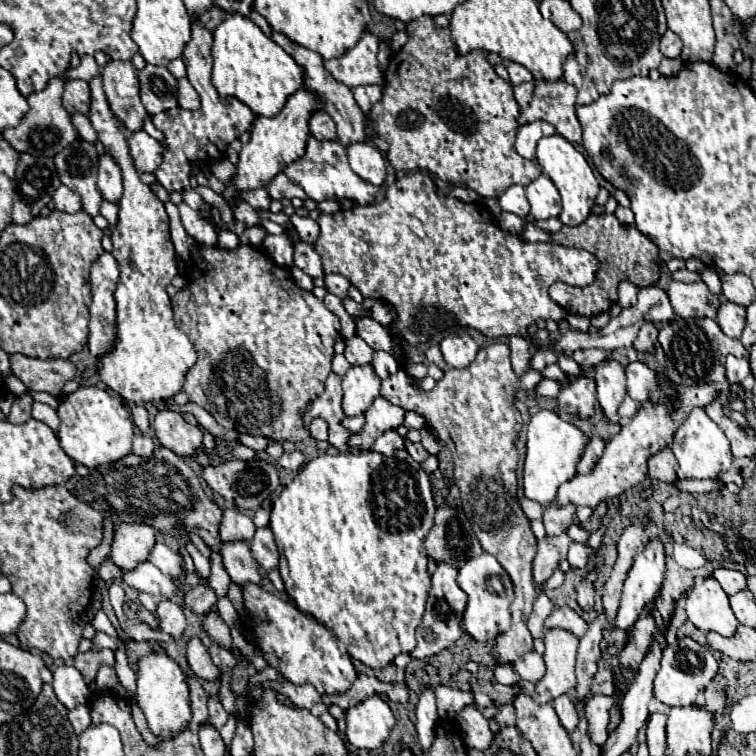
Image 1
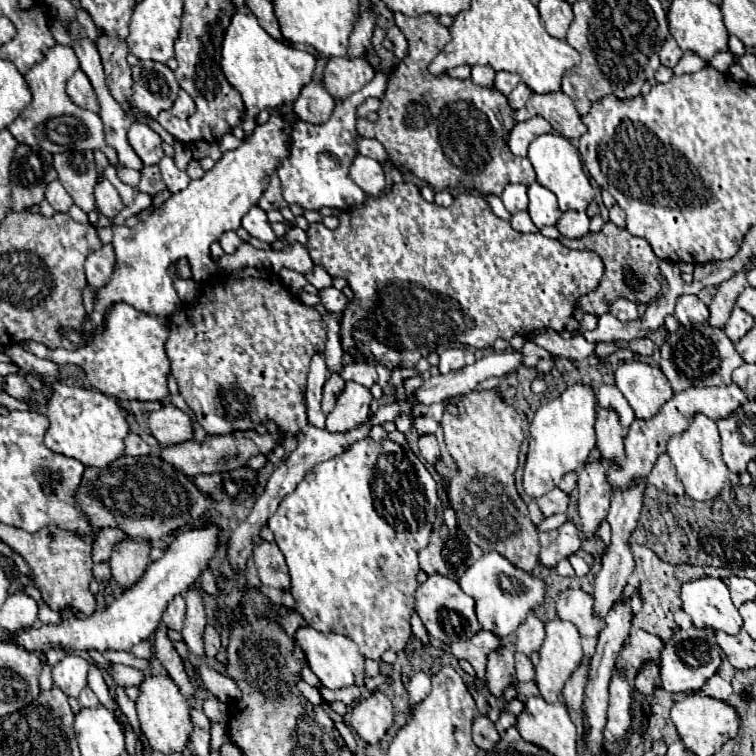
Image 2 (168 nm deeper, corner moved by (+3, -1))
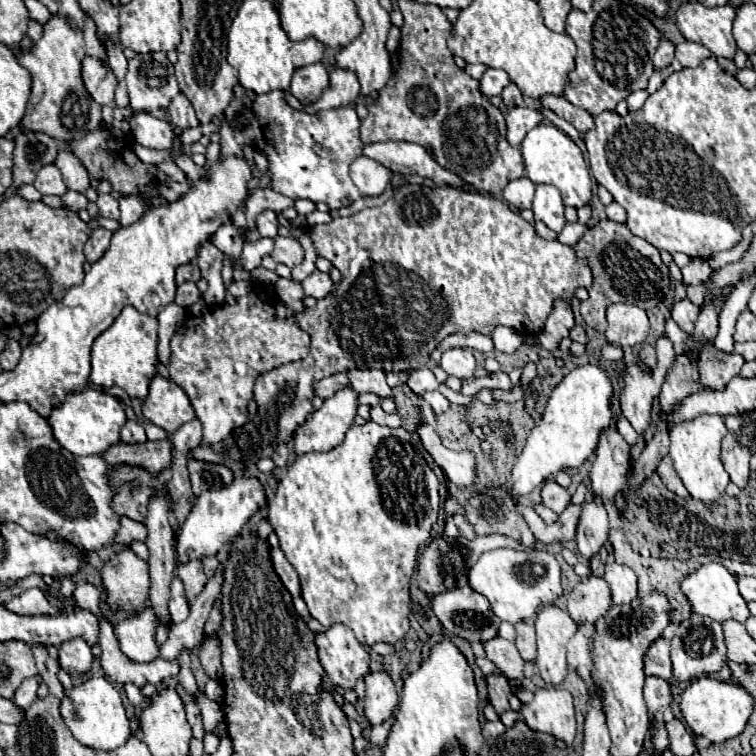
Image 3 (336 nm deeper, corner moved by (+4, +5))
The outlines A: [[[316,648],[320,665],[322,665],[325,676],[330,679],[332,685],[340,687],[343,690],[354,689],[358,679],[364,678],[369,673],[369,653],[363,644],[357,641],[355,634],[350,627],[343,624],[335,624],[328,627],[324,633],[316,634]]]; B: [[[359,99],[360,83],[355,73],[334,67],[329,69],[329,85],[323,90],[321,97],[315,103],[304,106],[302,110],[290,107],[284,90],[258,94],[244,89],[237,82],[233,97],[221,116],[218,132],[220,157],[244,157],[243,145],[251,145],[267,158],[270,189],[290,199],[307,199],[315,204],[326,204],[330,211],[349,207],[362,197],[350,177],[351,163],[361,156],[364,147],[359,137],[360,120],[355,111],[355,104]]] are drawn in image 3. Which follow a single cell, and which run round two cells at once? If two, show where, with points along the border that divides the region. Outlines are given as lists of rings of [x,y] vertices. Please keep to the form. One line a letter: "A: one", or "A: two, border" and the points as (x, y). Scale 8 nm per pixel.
A: one
B: two, border (354, 105), (352, 103), (347, 106), (316, 110), (312, 113), (302, 109)

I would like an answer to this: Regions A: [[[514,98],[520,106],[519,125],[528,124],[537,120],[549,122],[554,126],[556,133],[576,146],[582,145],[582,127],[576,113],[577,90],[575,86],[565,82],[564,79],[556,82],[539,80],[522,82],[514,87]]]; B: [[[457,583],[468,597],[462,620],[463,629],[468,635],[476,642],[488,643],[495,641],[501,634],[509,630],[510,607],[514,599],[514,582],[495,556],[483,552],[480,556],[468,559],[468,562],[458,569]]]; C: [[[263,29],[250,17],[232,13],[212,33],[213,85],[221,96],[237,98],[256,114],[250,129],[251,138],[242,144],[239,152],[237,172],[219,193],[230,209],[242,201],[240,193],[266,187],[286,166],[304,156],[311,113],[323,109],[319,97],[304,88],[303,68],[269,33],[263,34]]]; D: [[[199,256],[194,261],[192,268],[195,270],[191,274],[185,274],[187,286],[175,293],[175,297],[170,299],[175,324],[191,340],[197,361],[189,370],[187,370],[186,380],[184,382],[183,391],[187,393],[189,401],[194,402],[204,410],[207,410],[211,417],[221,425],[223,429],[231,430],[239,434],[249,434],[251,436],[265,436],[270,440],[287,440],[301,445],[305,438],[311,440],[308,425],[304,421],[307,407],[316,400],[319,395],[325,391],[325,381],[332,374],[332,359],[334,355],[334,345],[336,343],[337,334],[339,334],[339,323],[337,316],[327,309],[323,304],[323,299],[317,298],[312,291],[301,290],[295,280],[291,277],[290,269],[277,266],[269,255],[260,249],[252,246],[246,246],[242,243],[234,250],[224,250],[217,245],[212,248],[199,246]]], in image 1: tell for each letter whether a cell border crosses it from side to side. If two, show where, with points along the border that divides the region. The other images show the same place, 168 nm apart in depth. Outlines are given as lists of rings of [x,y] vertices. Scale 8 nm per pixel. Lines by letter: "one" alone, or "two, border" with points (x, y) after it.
A: two, border (536, 81), (530, 101), (520, 109)
B: one
C: two, border (303, 87), (297, 89), (277, 113), (256, 115)
D: one

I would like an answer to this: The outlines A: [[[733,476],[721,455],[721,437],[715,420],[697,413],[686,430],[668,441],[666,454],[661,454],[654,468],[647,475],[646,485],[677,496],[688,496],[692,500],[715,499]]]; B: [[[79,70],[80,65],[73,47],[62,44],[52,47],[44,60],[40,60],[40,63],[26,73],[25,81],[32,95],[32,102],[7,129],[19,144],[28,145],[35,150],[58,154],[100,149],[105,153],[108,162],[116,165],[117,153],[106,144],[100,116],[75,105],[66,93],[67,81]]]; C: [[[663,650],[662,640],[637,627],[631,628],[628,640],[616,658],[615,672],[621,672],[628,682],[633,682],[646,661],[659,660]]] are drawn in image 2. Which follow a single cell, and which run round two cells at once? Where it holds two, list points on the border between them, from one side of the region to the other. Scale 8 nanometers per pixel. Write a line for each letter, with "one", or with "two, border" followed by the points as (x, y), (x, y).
A: two, border (666, 453), (676, 474), (685, 495)
B: one
C: one

